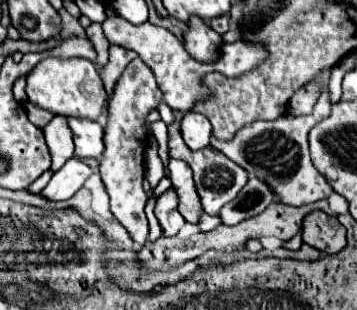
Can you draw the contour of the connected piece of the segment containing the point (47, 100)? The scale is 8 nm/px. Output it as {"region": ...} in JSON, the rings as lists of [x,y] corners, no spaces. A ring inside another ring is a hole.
{"region":[[[45,58],[41,60],[35,66],[35,70],[31,70],[31,74],[27,76],[25,92],[31,104],[45,108],[59,116],[99,120],[107,104],[107,92],[103,90],[103,82],[99,82],[99,72],[95,70],[95,64],[83,58],[71,58],[71,60]]]}

